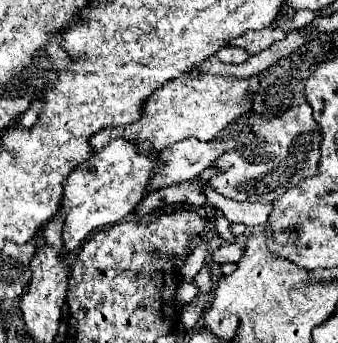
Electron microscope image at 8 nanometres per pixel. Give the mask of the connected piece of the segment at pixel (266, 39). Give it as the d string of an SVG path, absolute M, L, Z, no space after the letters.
M270 26L270 28L264 28L264 30L250 30L242 36L238 36L236 40L232 40L230 44L244 46L250 54L256 54L256 52L260 52L260 50L268 48L270 44L284 40L284 38L286 38L286 30L282 30L278 26Z

